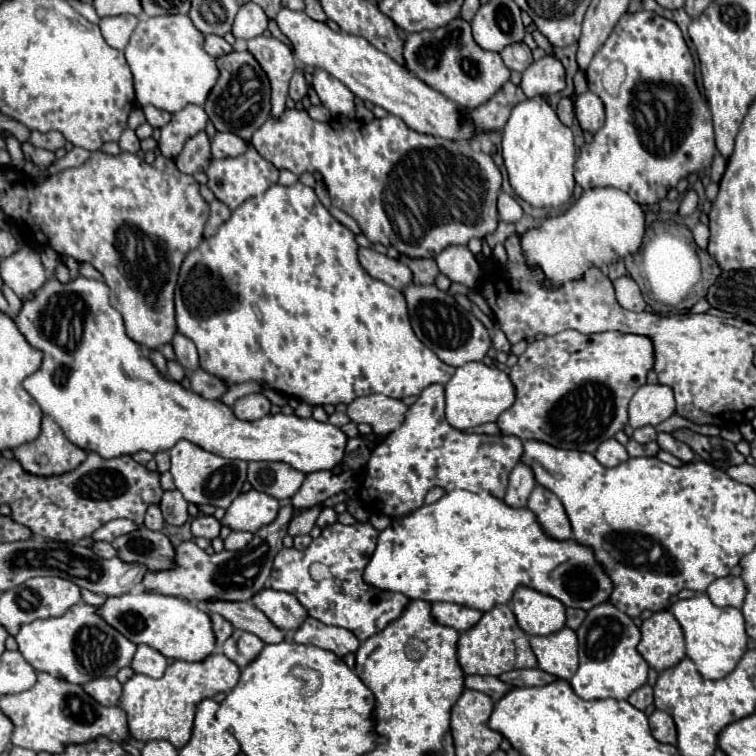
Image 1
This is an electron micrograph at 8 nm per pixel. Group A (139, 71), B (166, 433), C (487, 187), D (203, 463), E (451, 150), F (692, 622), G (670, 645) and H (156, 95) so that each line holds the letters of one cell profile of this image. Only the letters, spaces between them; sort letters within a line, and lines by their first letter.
A H
B
C E
D
F
G

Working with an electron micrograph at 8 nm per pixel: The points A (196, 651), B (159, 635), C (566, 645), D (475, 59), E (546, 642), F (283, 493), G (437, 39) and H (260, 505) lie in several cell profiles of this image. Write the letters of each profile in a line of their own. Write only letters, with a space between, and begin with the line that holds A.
A B
C E
D G
F
H

